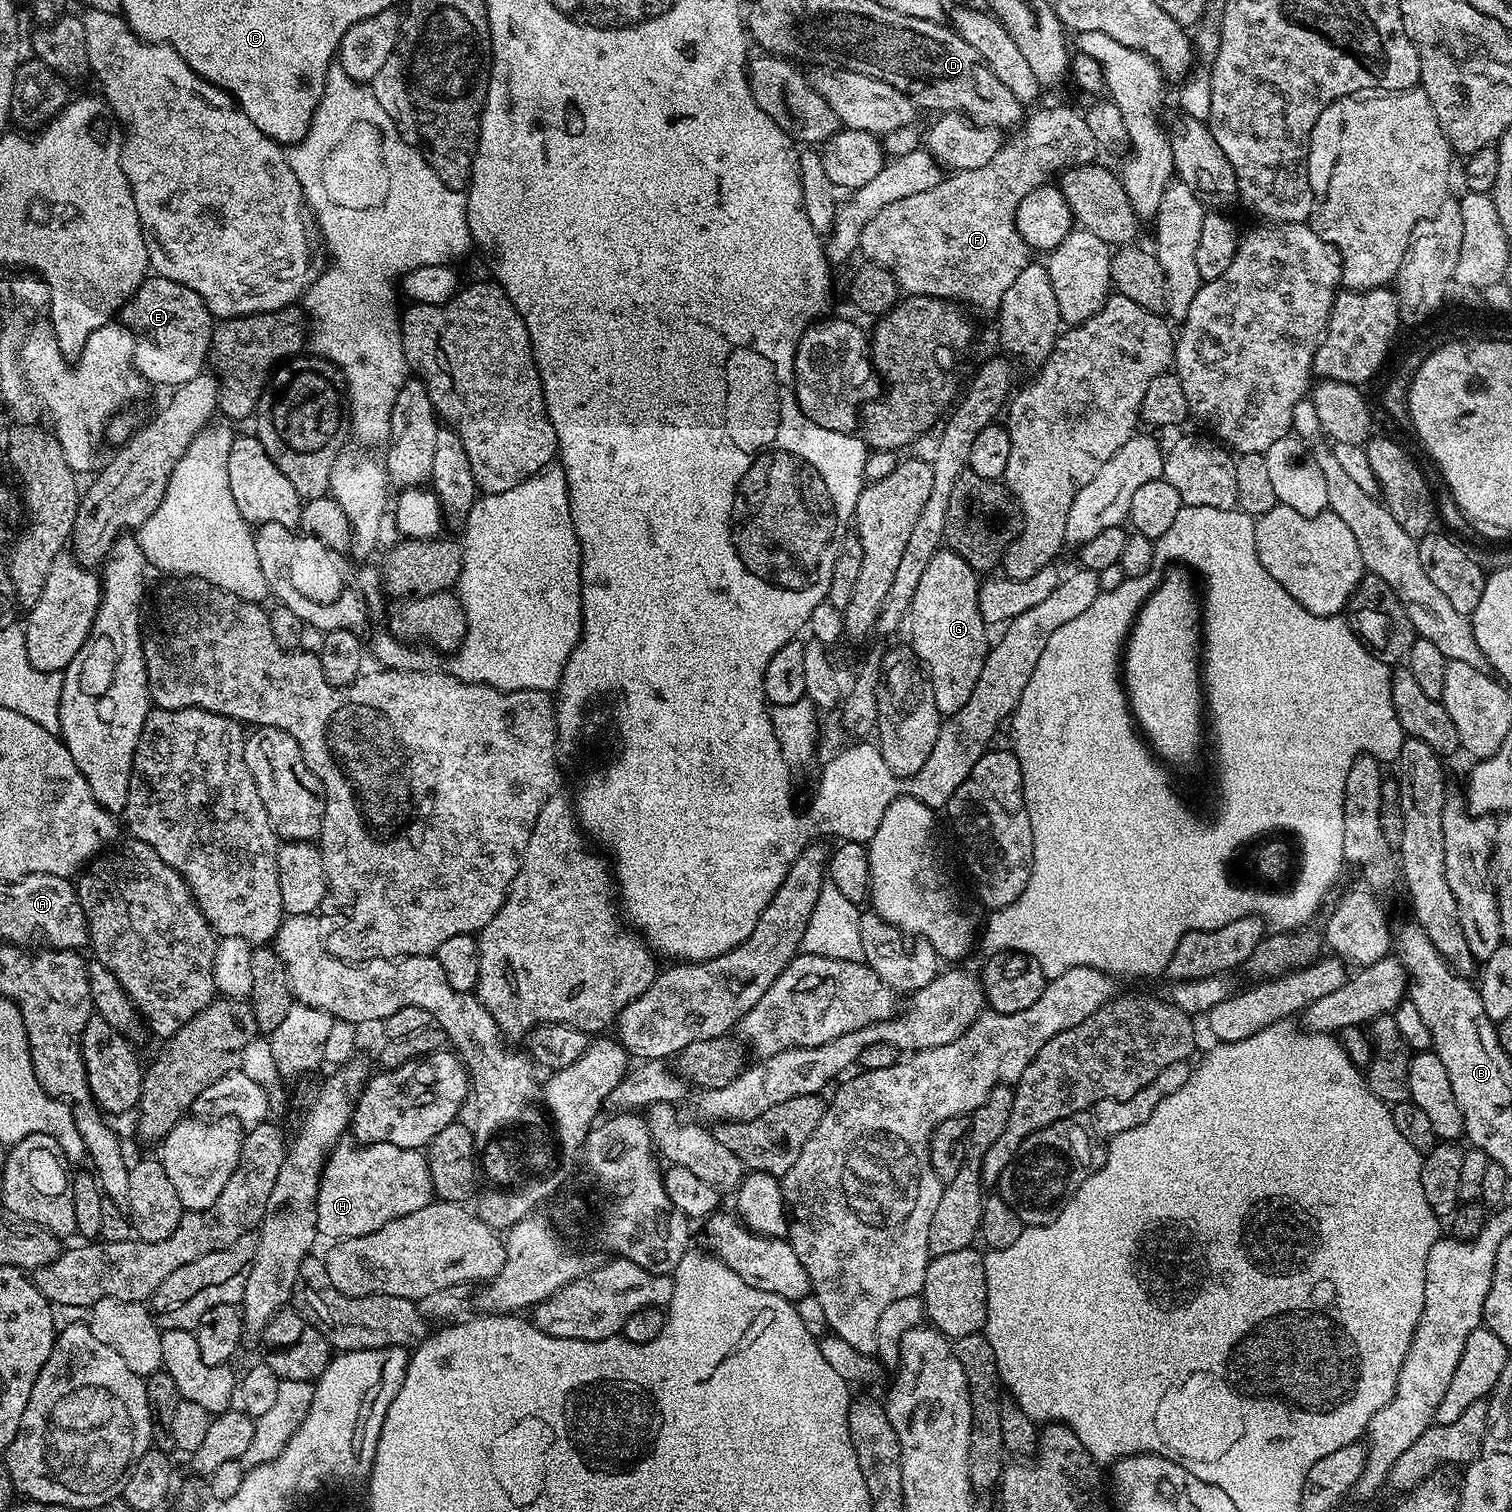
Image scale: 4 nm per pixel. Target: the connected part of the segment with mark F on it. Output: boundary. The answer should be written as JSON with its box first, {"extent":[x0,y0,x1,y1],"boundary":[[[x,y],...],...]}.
{"extent":[859,108,1098,313],"boundary":[[[1040,108],[1031,116],[1032,113],[1015,133],[1017,136],[1013,140],[1011,137],[998,150],[998,154],[986,162],[986,166],[965,172],[953,171],[941,178],[932,189],[882,207],[878,214],[866,222],[861,232],[859,255],[864,255],[865,261],[890,270],[901,293],[937,296],[939,300],[955,302],[969,309],[972,307],[976,312],[999,313],[1002,294],[1010,290],[1014,278],[1018,278],[1018,274],[1022,274],[1022,270],[1030,263],[1029,246],[1016,229],[1016,211],[1022,198],[1065,168],[1077,167],[1087,157],[1084,156],[1087,152],[1097,151],[1098,148],[1090,126],[1086,126],[1083,111]]]}

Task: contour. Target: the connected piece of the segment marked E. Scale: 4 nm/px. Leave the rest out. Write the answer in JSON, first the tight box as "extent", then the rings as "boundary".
{"extent":[122,274,214,386],"boundary":[[[155,274],[149,275],[130,299],[124,301],[122,323],[136,340],[132,364],[143,375],[149,385],[172,384],[179,386],[190,382],[190,378],[201,375],[209,363],[208,351],[212,345],[212,329],[214,317],[208,307],[186,286],[174,282],[170,278],[162,278]]]}

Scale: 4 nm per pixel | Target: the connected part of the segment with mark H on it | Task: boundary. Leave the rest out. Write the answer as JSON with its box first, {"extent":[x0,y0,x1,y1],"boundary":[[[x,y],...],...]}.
{"extent":[316,1142,433,1242],"boundary":[[[340,1142],[329,1152],[328,1160],[324,1163],[324,1172],[320,1175],[316,1230],[321,1237],[329,1236],[329,1241],[332,1242],[358,1238],[386,1226],[386,1222],[394,1218],[402,1218],[406,1214],[414,1214],[414,1210],[422,1210],[433,1203],[433,1200],[428,1158],[423,1151],[389,1144],[359,1145],[355,1142]]]}

